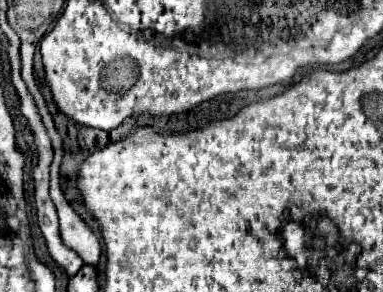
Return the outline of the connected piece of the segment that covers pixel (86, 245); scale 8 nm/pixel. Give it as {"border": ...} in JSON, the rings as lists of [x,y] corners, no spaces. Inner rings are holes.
{"border":[[[51,179],[51,197],[59,213],[59,223],[61,223],[61,235],[65,243],[77,251],[77,255],[87,263],[87,265],[97,265],[101,257],[101,241],[95,235],[95,231],[79,217],[79,213],[69,205],[65,199],[65,193],[61,189],[61,181]]]}

